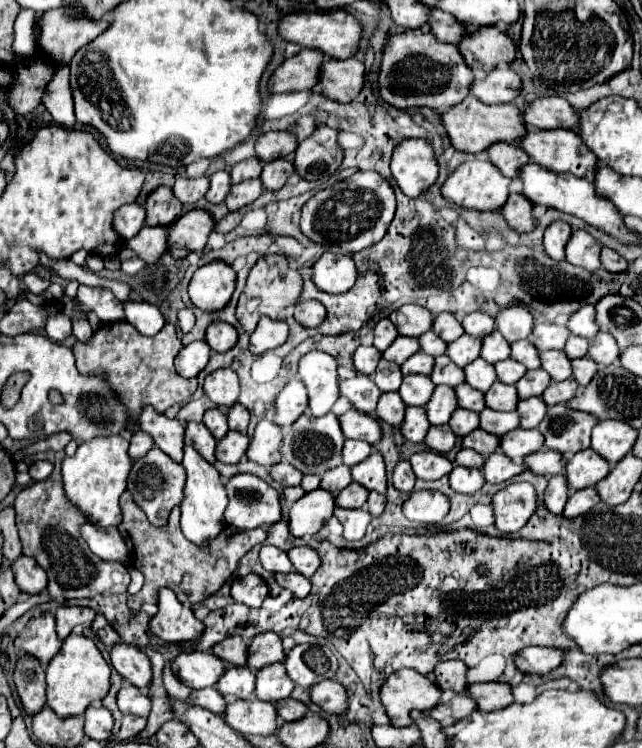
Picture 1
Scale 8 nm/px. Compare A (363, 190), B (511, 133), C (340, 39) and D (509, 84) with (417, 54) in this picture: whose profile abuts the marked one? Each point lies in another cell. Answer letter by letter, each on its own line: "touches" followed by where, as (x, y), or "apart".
A: apart
B: touches (456, 104)
C: apart
D: touches (470, 84)

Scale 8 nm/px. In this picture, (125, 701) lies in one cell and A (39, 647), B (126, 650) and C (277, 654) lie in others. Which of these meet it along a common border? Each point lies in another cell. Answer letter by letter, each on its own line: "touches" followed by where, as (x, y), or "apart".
A: apart
B: touches (134, 685)
C: apart

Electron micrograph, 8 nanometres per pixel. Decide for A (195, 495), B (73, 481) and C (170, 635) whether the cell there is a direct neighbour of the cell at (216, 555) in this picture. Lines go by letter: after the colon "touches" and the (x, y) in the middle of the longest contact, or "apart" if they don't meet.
A: touches (190, 539)
B: touches (119, 499)
C: touches (174, 595)

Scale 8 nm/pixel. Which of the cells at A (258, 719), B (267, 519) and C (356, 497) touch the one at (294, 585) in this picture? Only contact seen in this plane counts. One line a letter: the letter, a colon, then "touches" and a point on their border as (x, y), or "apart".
A: apart
B: apart
C: apart

